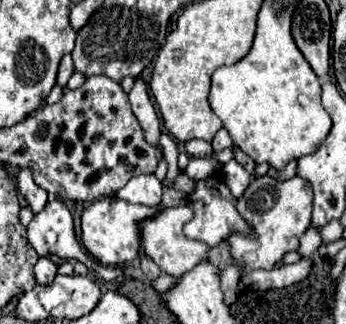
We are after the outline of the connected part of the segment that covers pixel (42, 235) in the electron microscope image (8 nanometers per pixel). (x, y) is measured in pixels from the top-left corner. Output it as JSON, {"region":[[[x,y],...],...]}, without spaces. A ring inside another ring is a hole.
{"region":[[[59,199],[49,201],[47,207],[31,219],[31,223],[27,225],[27,241],[29,241],[29,245],[37,251],[39,257],[45,257],[45,255],[57,255],[59,259],[65,259],[65,261],[67,261],[67,259],[81,261],[81,263],[85,264],[89,270],[96,271],[105,281],[115,280],[122,273],[119,268],[115,268],[112,275],[109,276],[108,268],[110,268],[110,266],[101,265],[92,261],[85,251],[81,249],[82,245],[77,241],[75,231],[73,231],[73,217],[71,217],[69,209],[65,207],[65,203],[59,201]]]}

